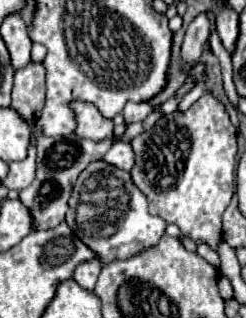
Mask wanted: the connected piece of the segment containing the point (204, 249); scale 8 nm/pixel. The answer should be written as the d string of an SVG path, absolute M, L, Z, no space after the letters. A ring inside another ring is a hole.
M199 243L199 245L197 245L197 253L199 253L205 261L209 261L211 265L217 265L217 267L219 267L219 255L217 255L217 251L213 251L207 243Z

